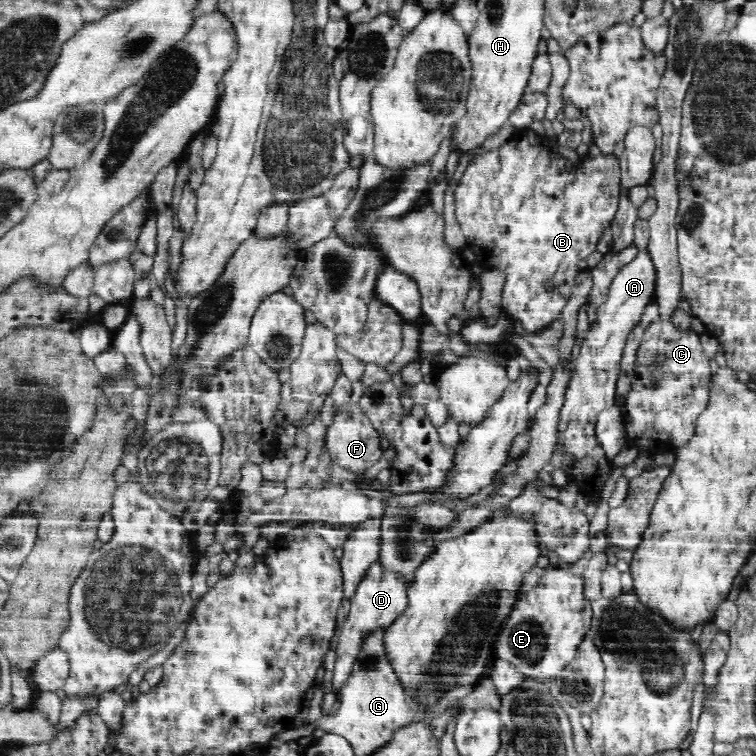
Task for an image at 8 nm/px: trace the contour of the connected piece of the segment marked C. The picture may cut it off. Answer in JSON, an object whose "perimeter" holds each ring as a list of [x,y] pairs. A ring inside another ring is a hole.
{"perimeter":[[[672,321],[653,322],[637,352],[632,392],[626,398],[625,434],[632,438],[650,436],[654,440],[670,442],[677,449],[694,438],[697,418],[709,404],[712,376],[709,362],[700,334],[693,328],[682,331]],[[650,376],[661,381],[658,388],[650,388]]]}

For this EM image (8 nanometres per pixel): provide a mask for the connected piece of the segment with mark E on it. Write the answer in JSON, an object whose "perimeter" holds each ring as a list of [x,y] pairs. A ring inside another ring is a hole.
{"perimeter":[[[546,568],[538,586],[533,587],[519,598],[513,607],[513,612],[503,622],[500,635],[496,640],[493,652],[494,658],[510,662],[524,677],[530,676],[538,682],[546,678],[554,678],[560,670],[575,660],[578,646],[582,643],[591,628],[591,603],[585,602],[582,595],[582,578],[572,577],[562,568]]]}

